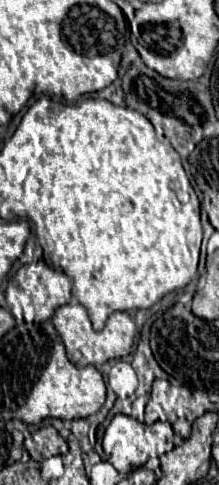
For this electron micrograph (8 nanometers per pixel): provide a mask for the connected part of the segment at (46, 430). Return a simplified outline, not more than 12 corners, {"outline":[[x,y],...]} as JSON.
{"outline":[[54,426],[25,438],[23,447],[37,462],[68,452]]}

